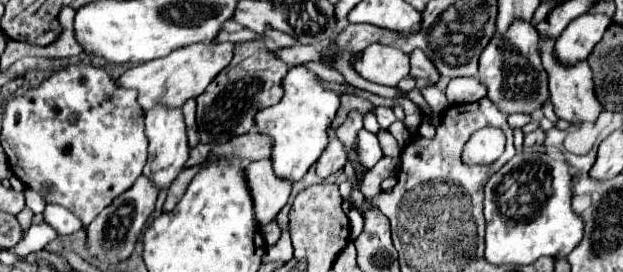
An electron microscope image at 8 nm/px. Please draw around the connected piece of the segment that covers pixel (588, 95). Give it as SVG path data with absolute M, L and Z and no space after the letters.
M544 36L540 40L540 58L542 58L544 70L548 72L550 100L554 104L558 118L564 118L570 122L594 122L598 118L598 114L602 112L602 106L594 96L592 70L590 70L588 62L578 62L574 66L562 66L562 62L558 62L558 58L554 58L554 44L556 44L556 38Z

